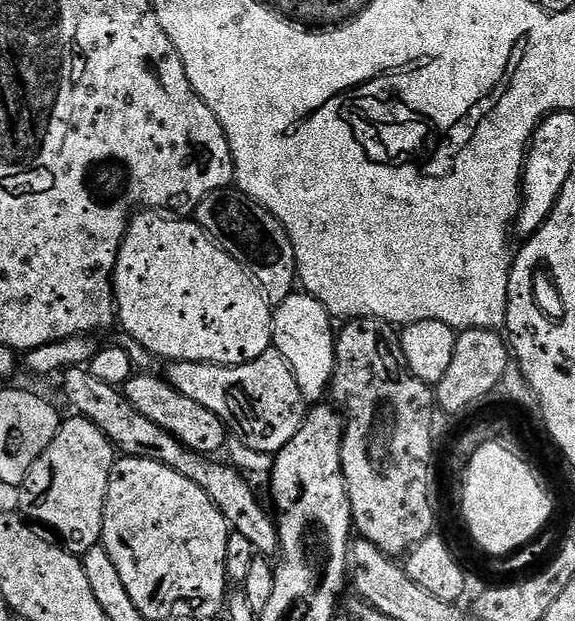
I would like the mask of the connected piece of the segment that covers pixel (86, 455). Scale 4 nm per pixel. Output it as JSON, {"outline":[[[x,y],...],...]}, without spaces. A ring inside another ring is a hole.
{"outline":[[[77,415],[71,419],[61,423],[58,434],[54,434],[54,442],[50,442],[42,458],[30,466],[18,508],[29,521],[41,520],[49,524],[68,551],[83,557],[101,543],[104,535],[104,503],[118,452],[94,422]]]}

